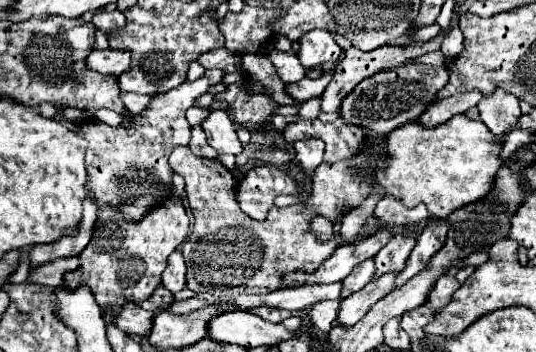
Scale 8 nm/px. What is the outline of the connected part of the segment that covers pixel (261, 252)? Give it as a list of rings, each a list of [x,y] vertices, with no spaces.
[[[180,146],[180,148],[174,148],[174,152],[170,154],[170,166],[186,182],[186,200],[188,200],[188,208],[194,216],[194,230],[192,230],[190,238],[182,244],[182,254],[184,254],[186,268],[188,268],[186,270],[188,288],[194,292],[214,292],[214,290],[224,290],[224,288],[236,288],[236,294],[266,294],[266,292],[274,292],[280,288],[282,274],[294,272],[294,270],[314,272],[326,258],[332,256],[332,252],[336,250],[336,242],[320,242],[310,232],[312,220],[316,216],[322,216],[322,218],[330,220],[332,224],[336,224],[340,216],[344,216],[348,210],[360,206],[374,188],[372,174],[376,170],[386,168],[386,160],[380,158],[374,164],[366,164],[366,166],[356,166],[350,160],[342,160],[336,164],[324,162],[322,166],[318,166],[318,170],[314,174],[310,198],[302,200],[296,206],[288,206],[282,210],[272,208],[268,214],[268,220],[264,220],[264,222],[252,220],[238,208],[236,186],[232,186],[232,182],[236,182],[236,178],[218,160],[194,156],[190,152],[190,148]]]

